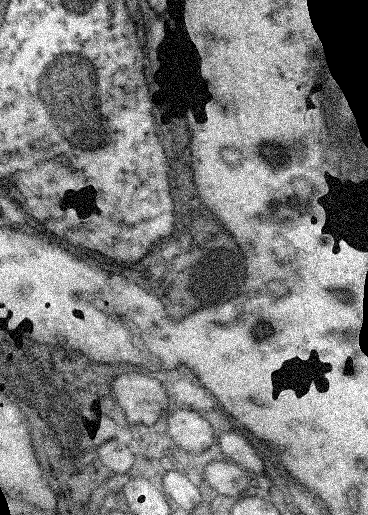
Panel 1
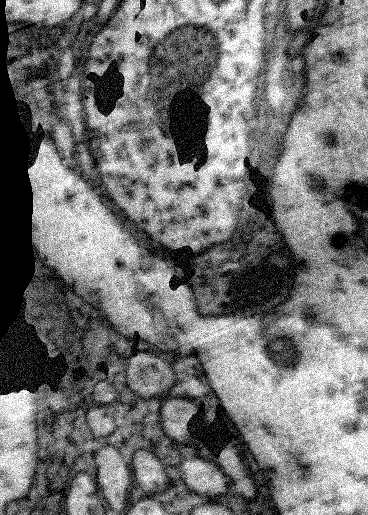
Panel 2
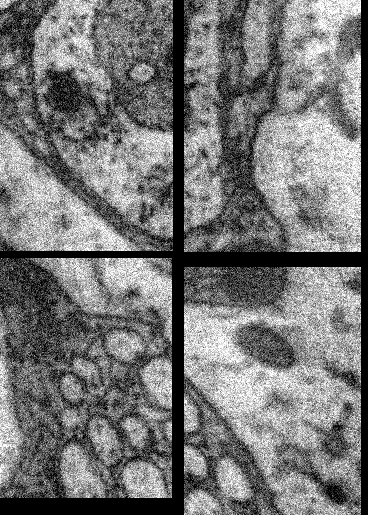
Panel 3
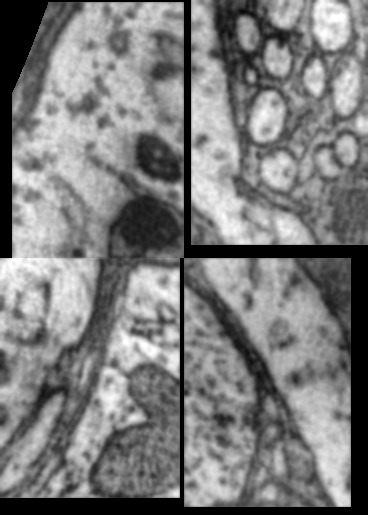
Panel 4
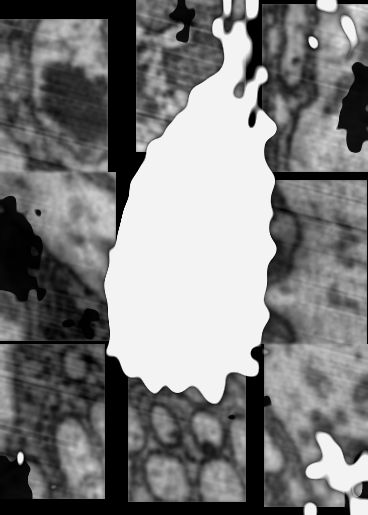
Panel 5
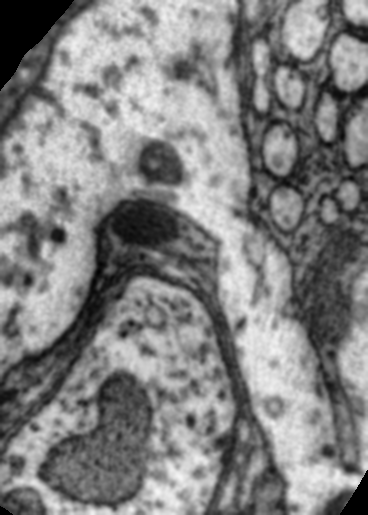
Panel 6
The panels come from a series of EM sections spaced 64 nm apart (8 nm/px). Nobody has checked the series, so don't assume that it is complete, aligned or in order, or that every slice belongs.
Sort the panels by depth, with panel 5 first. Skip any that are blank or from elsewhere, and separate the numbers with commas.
5, 3, 4, 6, 2, 1

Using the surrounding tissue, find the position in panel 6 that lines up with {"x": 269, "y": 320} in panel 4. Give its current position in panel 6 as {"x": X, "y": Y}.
{"x": 259, "y": 345}

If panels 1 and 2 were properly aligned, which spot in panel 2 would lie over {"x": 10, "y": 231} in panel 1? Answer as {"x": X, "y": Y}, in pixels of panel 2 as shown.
{"x": 81, "y": 180}

